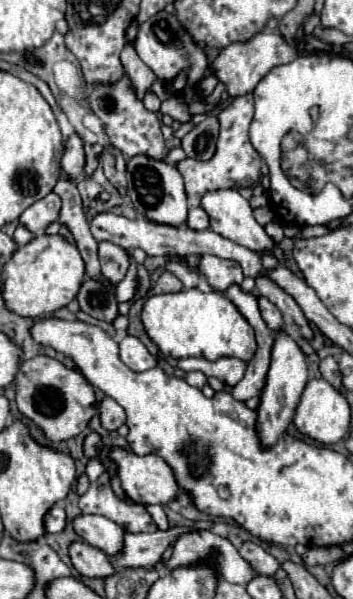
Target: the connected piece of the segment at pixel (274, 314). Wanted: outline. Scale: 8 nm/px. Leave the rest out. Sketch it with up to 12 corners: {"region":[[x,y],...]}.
{"region":[[260,299],[260,311],[272,331],[284,327],[280,311],[268,299]]}

